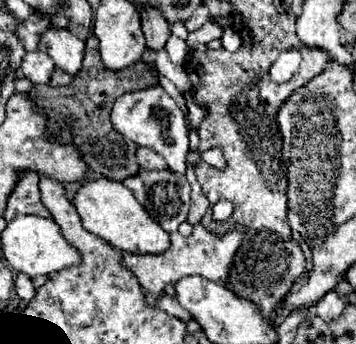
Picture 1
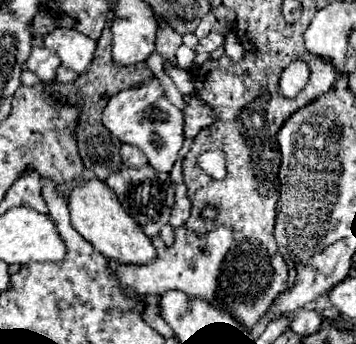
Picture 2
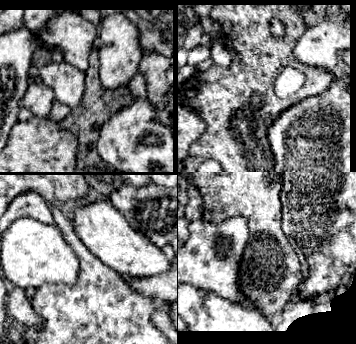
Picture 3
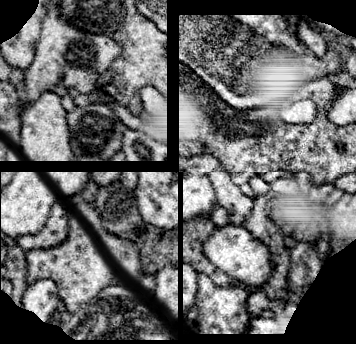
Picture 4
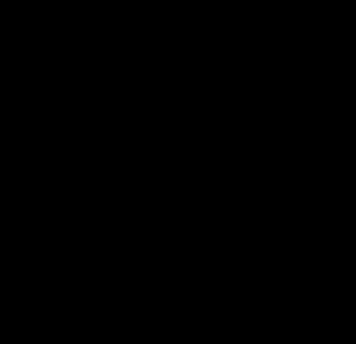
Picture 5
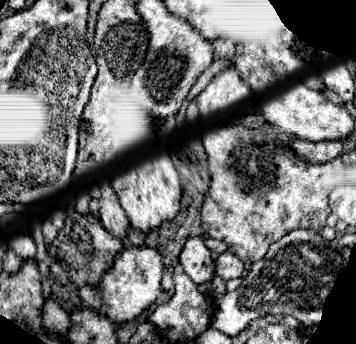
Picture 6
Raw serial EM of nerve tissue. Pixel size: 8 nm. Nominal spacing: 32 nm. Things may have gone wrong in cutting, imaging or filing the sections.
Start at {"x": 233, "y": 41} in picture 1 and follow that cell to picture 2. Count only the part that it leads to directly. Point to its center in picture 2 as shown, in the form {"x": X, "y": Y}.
{"x": 233, "y": 49}

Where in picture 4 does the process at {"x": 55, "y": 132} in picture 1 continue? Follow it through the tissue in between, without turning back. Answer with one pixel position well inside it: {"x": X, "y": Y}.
{"x": 116, "y": 204}

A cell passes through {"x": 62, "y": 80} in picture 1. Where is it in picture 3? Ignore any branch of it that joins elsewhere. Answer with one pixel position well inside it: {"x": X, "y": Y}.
{"x": 58, "y": 112}

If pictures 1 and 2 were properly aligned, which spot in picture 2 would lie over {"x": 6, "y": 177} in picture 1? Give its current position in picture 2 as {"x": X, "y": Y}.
{"x": 6, "y": 167}

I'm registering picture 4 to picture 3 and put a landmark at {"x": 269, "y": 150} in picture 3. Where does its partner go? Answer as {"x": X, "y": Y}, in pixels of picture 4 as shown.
{"x": 217, "y": 95}

